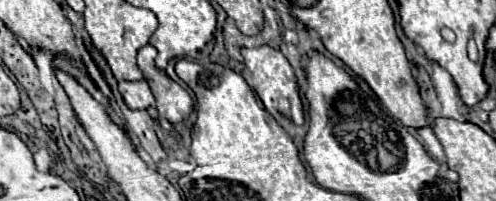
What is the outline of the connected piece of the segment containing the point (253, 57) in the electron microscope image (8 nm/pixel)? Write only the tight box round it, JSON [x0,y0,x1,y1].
[240,46,304,124]

